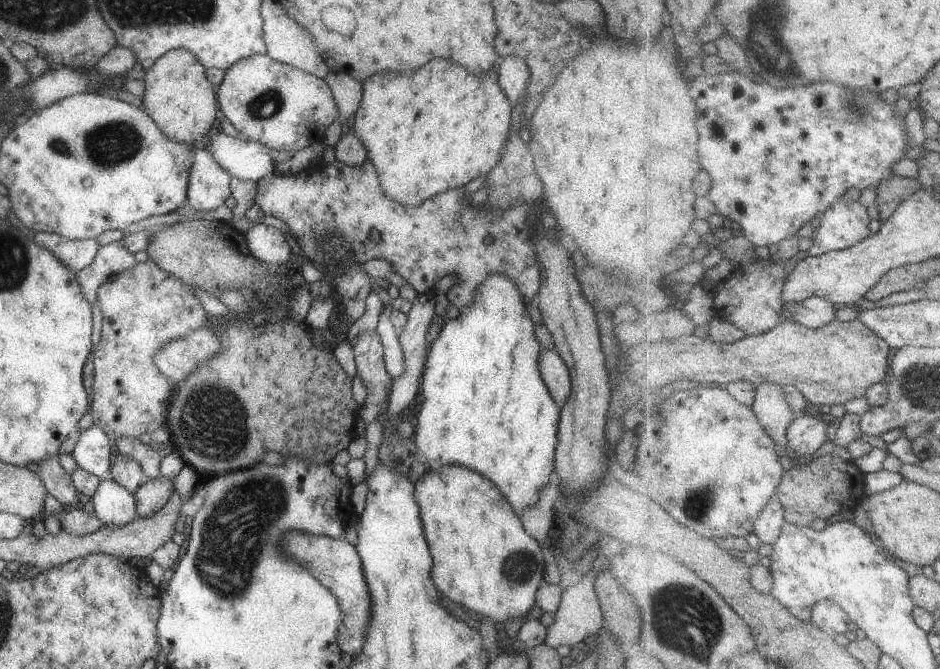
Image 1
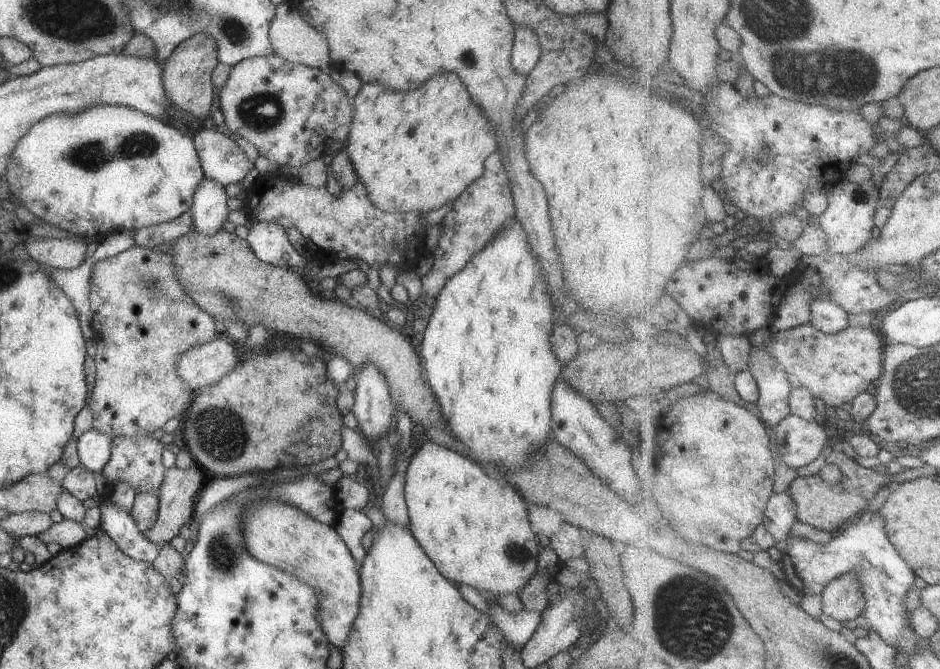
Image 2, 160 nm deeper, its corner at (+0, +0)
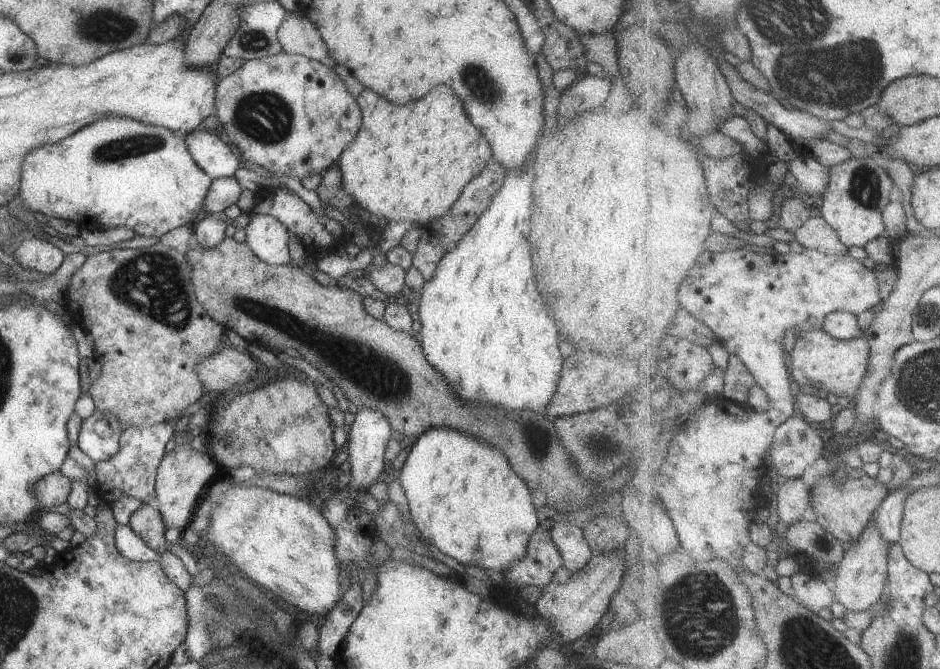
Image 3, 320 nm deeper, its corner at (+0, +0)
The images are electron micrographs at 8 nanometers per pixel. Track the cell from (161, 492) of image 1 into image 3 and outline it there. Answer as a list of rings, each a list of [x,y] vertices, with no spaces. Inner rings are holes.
[[[141,503],[141,506],[132,512],[128,525],[150,549],[155,551],[158,547],[165,545],[164,524],[160,514],[148,503]]]

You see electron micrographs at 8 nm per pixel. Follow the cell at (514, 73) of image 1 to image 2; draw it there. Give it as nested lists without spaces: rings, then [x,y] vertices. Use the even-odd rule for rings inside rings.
[[[521,25],[514,29],[510,65],[517,74],[526,76],[535,66],[539,53],[537,35],[527,25]]]

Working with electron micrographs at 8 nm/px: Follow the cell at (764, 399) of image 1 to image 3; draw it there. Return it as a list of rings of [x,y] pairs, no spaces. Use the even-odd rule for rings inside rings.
[[[753,249],[715,254],[705,250],[685,284],[681,284],[681,304],[687,308],[687,312],[708,325],[729,354],[737,355],[748,366],[757,384],[769,395],[771,407],[764,413],[777,428],[795,416],[797,404],[791,388],[792,373],[789,374],[790,369],[785,361],[783,342],[787,332],[791,330],[801,338],[808,327],[823,326],[829,313],[843,310],[863,314],[865,310],[878,309],[883,302],[880,282],[873,270],[851,255],[828,255],[813,249],[774,255],[756,254]]]

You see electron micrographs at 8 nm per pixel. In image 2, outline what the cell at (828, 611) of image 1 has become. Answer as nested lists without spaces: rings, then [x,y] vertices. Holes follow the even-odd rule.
[[[858,574],[841,575],[833,579],[822,592],[824,614],[839,622],[861,620],[866,609],[866,598]]]

